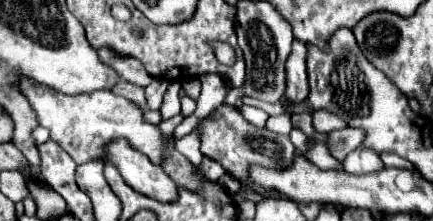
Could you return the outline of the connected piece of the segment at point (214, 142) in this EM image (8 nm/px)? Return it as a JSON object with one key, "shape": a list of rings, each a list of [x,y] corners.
{"shape":[[[220,105],[212,117],[204,119],[198,125],[198,131],[202,131],[202,153],[218,161],[236,179],[240,179],[240,171],[244,171],[250,163],[258,163],[272,169],[284,169],[294,161],[296,155],[296,147],[292,145],[288,135],[278,135],[268,129],[254,127],[246,123],[238,109],[228,105]]]}

